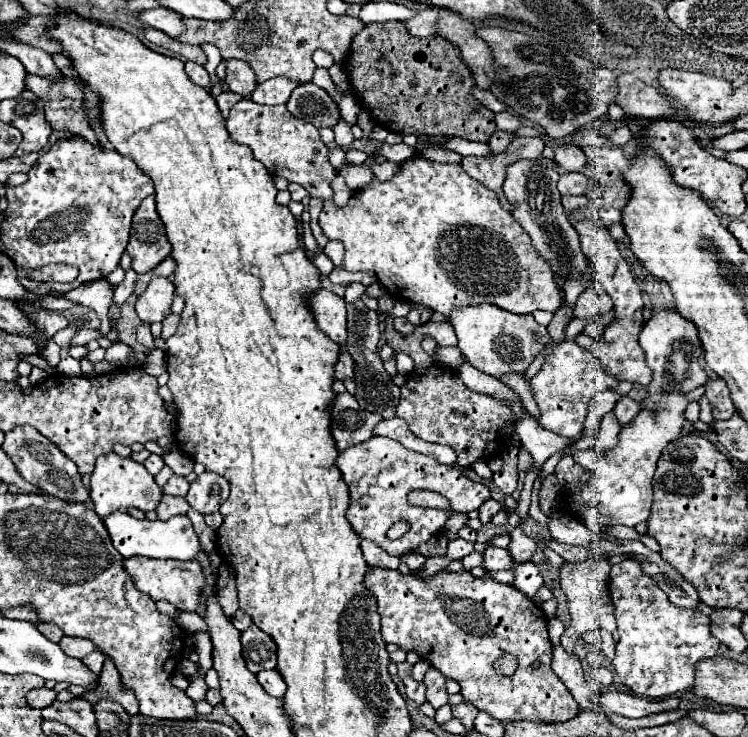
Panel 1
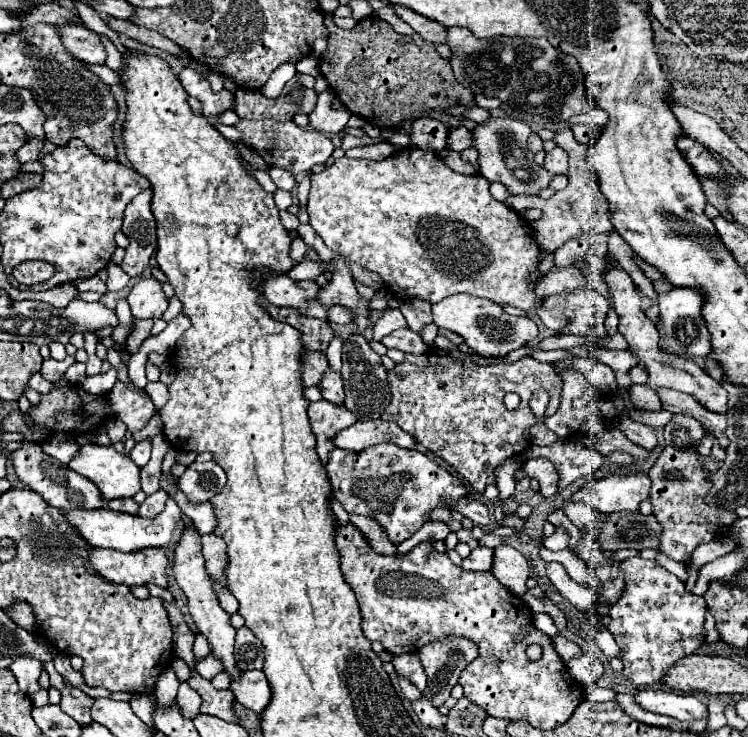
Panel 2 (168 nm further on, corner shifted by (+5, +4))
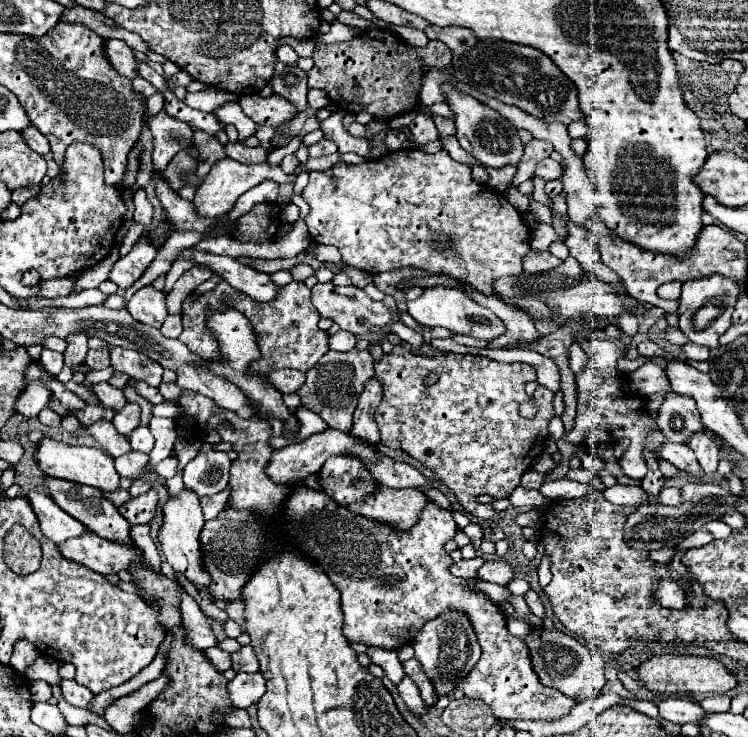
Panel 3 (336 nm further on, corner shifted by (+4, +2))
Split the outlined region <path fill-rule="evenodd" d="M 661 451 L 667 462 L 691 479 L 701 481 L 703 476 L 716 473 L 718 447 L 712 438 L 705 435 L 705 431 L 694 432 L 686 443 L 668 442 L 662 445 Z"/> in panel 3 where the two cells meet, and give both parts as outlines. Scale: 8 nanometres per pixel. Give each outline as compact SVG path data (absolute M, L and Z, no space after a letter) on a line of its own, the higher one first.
M705 431L694 432L686 441L691 451L695 454L703 473L707 476L715 475L719 463L718 447L715 441L705 435Z
M671 443L662 445L662 455L667 462L671 462L675 468L682 471L683 475L691 479L699 479L706 476L701 469L701 465L695 454L691 451L686 443Z

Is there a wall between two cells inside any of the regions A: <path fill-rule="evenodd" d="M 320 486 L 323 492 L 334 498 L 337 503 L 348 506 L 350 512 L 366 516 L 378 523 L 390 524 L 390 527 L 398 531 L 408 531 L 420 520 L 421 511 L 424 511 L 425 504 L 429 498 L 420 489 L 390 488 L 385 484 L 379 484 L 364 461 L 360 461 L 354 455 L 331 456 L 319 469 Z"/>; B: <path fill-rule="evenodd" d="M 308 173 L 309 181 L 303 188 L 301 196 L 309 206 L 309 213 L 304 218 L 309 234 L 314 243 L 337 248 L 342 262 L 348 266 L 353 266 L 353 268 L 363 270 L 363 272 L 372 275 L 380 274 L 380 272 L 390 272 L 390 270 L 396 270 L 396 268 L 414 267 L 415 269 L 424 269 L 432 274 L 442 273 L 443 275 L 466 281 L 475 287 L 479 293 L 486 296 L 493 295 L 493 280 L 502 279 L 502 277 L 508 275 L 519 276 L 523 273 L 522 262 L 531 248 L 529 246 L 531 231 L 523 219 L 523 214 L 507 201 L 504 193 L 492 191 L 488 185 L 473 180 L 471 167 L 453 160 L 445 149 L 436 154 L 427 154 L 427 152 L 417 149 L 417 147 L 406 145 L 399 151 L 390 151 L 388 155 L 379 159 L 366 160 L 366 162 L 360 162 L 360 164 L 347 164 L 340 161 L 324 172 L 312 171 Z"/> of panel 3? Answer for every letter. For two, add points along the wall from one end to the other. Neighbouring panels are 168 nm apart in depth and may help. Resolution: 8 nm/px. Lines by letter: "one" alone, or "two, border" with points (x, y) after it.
A: two, border (379, 484), (374, 492), (363, 498), (356, 499), (347, 505)
B: one

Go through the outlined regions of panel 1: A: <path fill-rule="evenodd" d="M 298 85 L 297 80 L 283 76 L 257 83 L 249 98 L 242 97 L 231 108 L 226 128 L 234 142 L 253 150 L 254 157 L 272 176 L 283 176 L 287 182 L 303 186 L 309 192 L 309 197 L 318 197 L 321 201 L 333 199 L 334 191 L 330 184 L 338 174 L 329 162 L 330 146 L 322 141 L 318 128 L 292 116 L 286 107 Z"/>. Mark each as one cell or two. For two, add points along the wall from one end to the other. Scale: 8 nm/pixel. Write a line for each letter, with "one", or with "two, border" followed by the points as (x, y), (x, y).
A: two, border (249, 99), (257, 103), (285, 105)

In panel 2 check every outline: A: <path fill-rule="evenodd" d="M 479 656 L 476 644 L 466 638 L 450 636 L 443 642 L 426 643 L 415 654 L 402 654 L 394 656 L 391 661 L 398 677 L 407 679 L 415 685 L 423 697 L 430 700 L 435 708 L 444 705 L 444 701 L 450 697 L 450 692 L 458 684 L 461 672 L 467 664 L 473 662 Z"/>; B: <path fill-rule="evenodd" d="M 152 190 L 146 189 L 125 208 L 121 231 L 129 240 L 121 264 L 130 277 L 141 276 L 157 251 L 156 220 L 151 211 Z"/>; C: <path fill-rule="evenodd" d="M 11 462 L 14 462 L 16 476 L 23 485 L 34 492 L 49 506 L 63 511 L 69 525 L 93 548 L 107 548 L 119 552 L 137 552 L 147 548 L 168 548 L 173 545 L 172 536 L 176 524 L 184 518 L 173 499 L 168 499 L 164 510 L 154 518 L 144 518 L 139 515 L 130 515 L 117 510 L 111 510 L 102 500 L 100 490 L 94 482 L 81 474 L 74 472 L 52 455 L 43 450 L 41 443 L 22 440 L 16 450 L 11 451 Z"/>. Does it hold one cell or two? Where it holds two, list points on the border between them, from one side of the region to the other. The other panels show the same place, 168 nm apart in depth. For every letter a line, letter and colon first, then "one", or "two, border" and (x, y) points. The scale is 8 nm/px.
A: two, border (417, 653), (416, 655), (426, 677), (423, 692)
B: one
C: two, border (105, 506), (84, 508), (63, 511)

